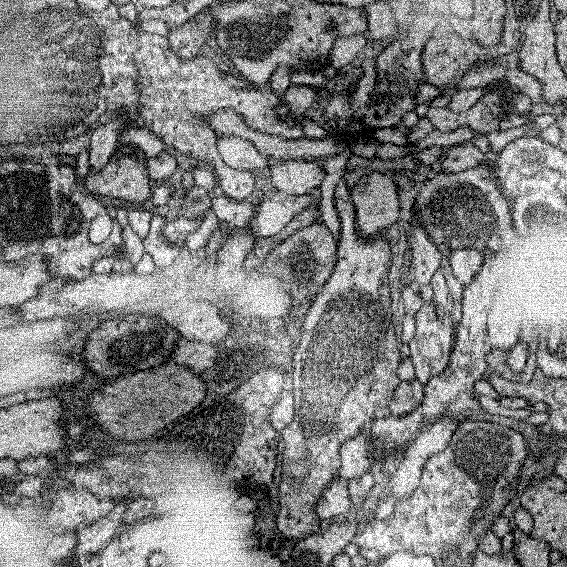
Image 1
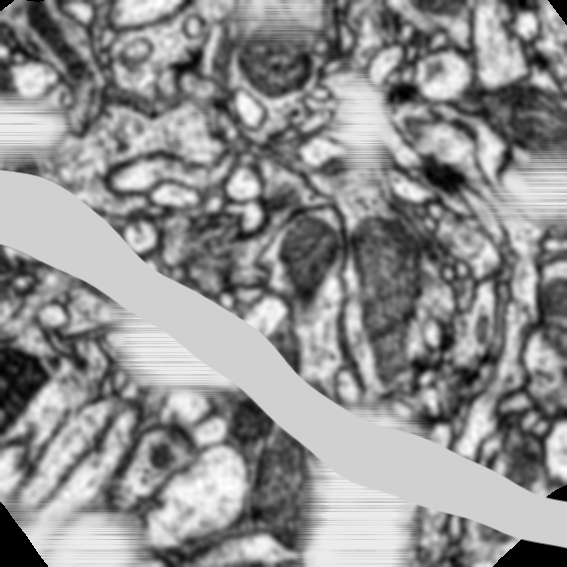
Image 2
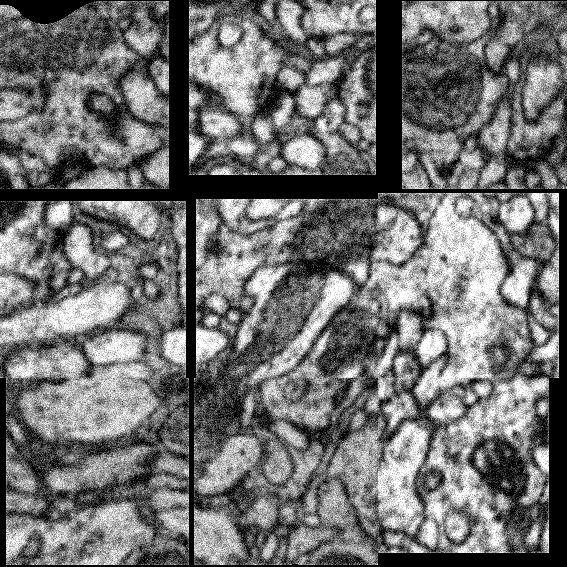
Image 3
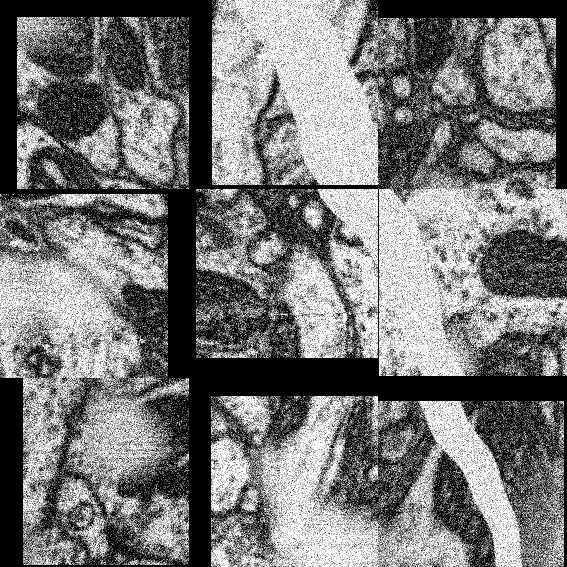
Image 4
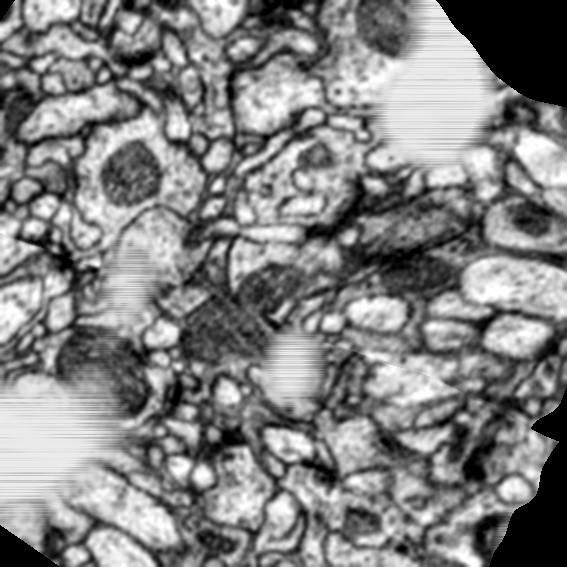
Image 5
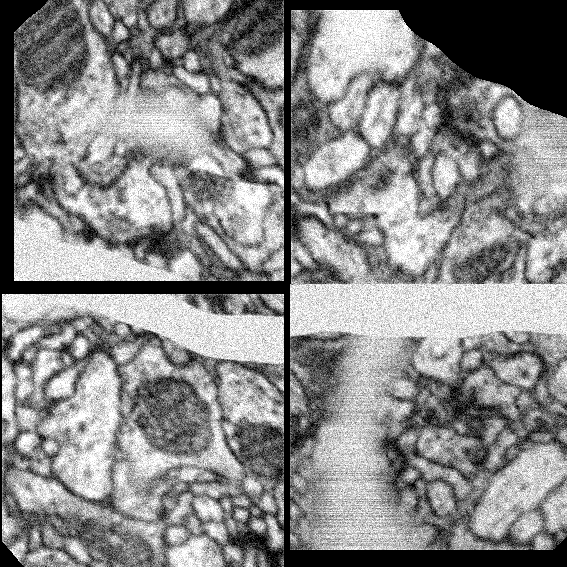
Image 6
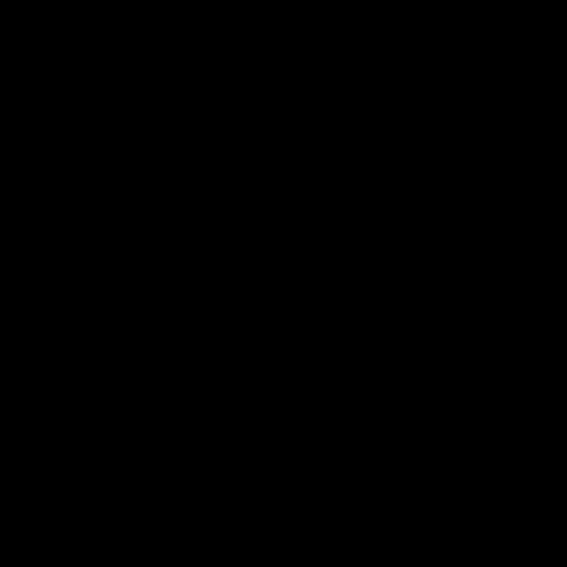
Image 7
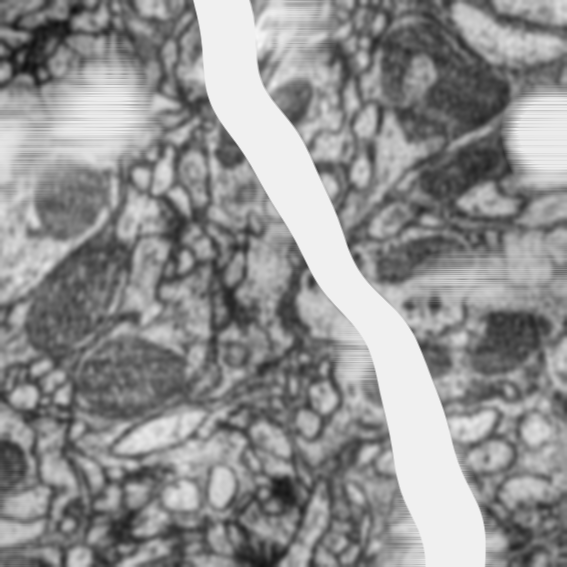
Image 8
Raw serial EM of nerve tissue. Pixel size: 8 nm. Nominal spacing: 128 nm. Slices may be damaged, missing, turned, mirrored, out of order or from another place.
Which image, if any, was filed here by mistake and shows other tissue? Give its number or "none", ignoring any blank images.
4

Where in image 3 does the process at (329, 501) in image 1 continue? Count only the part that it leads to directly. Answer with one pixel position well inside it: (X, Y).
(289, 514)

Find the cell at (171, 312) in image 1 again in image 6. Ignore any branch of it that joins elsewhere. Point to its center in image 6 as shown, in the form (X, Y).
(376, 125)

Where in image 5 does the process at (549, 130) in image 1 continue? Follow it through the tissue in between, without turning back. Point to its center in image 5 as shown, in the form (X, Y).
(24, 190)

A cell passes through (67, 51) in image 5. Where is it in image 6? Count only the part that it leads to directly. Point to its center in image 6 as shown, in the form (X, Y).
(61, 384)

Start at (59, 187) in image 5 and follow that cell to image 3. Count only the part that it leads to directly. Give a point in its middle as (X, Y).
(539, 246)

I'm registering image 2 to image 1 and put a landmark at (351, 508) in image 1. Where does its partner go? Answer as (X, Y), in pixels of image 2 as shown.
(470, 422)

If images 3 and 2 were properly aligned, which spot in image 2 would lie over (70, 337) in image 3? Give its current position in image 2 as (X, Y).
(137, 450)

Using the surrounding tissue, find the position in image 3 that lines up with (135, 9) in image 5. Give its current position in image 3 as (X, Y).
(525, 420)

